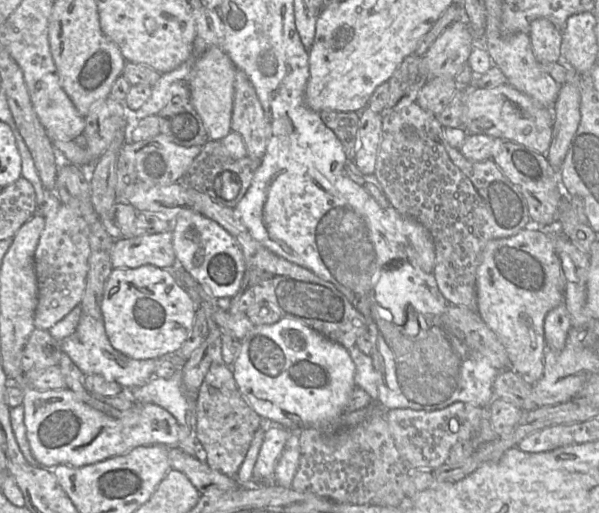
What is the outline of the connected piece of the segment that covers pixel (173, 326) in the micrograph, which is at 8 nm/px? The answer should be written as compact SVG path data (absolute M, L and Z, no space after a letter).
M153 265L114 268L106 282L101 313L111 345L133 359L177 352L193 327L196 304L167 269Z

